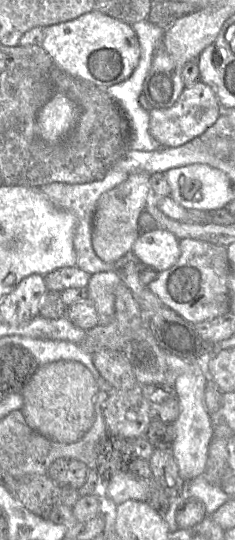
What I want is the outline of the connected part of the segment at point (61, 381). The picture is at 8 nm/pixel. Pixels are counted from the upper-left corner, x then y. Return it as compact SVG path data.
M67 360L52 362L40 366L23 388L21 395L24 402L21 411L28 425L39 434L56 442L74 443L94 423L94 398L99 390L91 371L82 363Z

